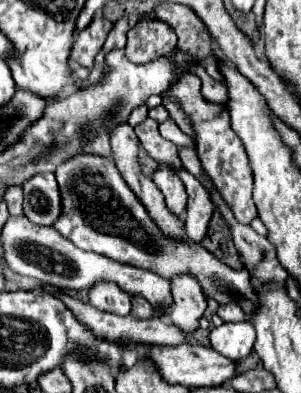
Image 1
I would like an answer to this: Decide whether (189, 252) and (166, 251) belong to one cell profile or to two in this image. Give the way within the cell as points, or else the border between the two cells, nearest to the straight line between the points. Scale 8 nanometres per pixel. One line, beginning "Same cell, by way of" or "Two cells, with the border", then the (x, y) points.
Same cell, by way of (178, 253)

